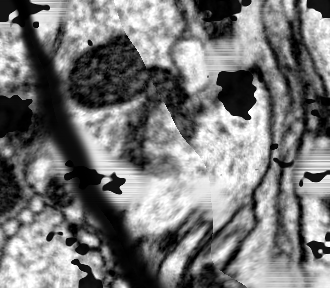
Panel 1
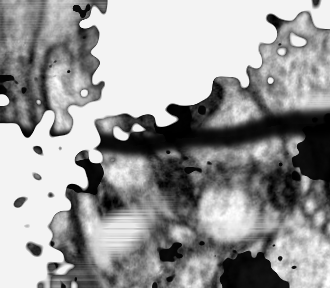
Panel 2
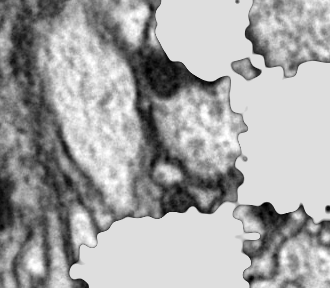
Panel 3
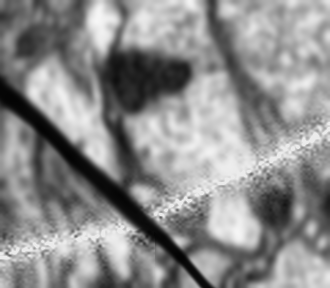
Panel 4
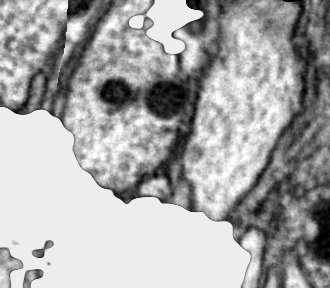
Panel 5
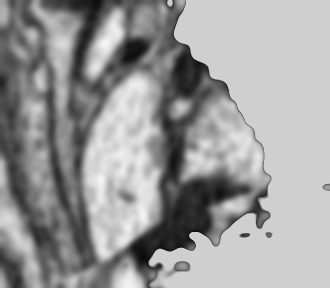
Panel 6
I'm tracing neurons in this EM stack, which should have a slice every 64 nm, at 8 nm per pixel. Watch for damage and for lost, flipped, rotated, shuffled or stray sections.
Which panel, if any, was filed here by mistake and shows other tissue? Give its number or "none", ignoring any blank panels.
none

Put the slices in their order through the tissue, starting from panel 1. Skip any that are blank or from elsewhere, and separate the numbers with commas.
1, 2, 6, 4, 3, 5

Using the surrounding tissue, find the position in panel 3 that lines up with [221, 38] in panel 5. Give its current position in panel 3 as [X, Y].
[99, 13]

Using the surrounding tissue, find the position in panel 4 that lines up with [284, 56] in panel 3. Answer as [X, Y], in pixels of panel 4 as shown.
[262, 57]

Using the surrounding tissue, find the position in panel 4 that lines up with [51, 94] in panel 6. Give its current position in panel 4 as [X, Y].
[50, 219]

